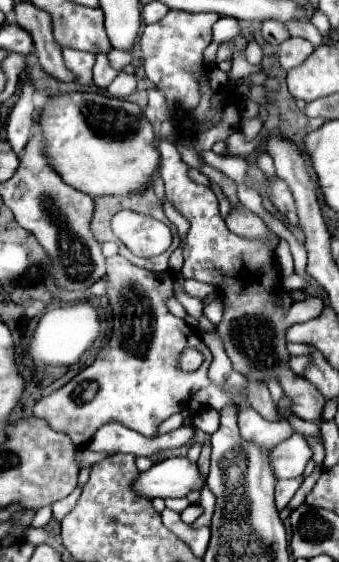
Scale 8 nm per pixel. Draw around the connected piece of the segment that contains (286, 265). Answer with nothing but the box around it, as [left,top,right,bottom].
[275,240,295,278]

